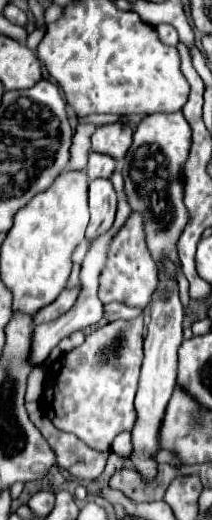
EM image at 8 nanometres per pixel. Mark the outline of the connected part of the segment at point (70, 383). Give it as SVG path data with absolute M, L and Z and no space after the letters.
M144 313L130 321L112 321L92 331L82 347L50 365L40 409L54 427L80 435L88 447L98 451L108 451L120 431L132 429L136 421L134 395L142 365L142 335Z

